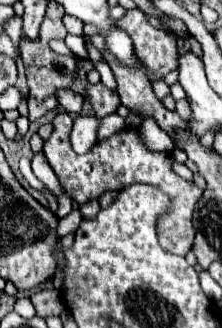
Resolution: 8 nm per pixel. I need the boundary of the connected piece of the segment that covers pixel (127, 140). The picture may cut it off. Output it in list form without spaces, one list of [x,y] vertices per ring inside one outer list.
[[[62,112],[54,118],[54,132],[42,146],[48,164],[60,178],[60,184],[64,186],[68,196],[72,196],[72,200],[76,200],[78,204],[84,204],[88,200],[98,198],[106,190],[122,190],[130,184],[150,184],[160,188],[170,198],[170,208],[160,216],[160,222],[156,222],[160,246],[172,254],[186,256],[196,236],[196,230],[192,226],[192,212],[202,192],[192,182],[182,180],[172,170],[172,156],[166,152],[148,150],[136,128],[122,130],[120,134],[114,134],[104,142],[96,142],[92,150],[88,150],[88,154],[80,156],[70,146],[70,132],[72,132],[72,118],[70,114]]]

